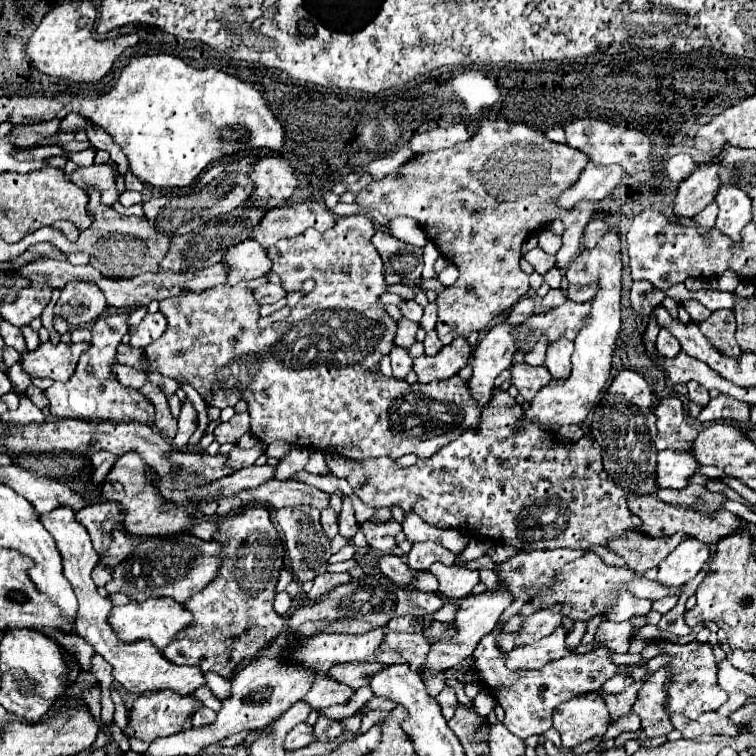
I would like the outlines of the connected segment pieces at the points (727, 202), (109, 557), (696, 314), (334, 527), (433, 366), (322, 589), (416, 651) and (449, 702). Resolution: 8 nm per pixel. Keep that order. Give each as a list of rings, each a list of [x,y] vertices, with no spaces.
[[[724,184],[716,194],[716,204],[720,208],[716,218],[716,228],[738,242],[740,230],[752,220],[750,196],[744,190],[740,190],[736,184]]]
[[[116,528],[112,544],[108,546],[106,554],[100,558],[100,566],[110,566],[110,568],[118,566],[120,562],[124,562],[124,558],[128,558],[134,544],[136,544],[136,538],[132,534],[128,534],[122,528]]]
[[[686,300],[686,302],[684,302],[684,308],[690,312],[690,318],[692,318],[694,322],[706,320],[706,318],[710,316],[710,310],[708,310],[706,306],[702,306],[700,302],[696,302],[696,300]]]
[[[330,506],[322,510],[320,522],[322,522],[322,528],[326,530],[326,536],[332,540],[338,534],[338,520],[336,520],[336,512]]]
[[[456,338],[452,344],[444,346],[434,356],[420,356],[414,360],[414,372],[420,384],[428,384],[432,380],[446,380],[458,374],[472,356],[472,348],[464,338]]]
[[[324,572],[320,576],[314,578],[314,586],[308,592],[310,600],[318,600],[320,596],[324,596],[326,592],[330,592],[332,588],[340,586],[340,584],[348,584],[352,582],[352,576],[348,572],[340,572],[340,574],[332,574],[332,572]]]
[[[386,629],[379,651],[384,654],[396,651],[402,660],[410,664],[412,670],[420,672],[420,666],[428,656],[428,642],[420,634],[398,634]]]
[[[446,686],[446,688],[438,694],[438,702],[440,702],[440,708],[442,708],[444,718],[446,718],[446,720],[452,718],[454,710],[456,710],[456,706],[458,706],[458,700],[456,700],[456,694],[454,694],[454,690],[452,690],[450,686]]]

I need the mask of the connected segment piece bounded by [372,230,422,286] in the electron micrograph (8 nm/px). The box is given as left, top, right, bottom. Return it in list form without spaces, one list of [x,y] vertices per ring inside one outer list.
[[[378,230],[372,236],[372,244],[382,256],[384,272],[402,276],[404,284],[416,284],[422,278],[422,250],[400,242],[388,232]]]

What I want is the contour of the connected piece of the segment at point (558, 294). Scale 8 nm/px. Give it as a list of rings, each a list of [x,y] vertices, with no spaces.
[[[556,288],[556,290],[550,290],[550,292],[542,298],[542,304],[544,304],[544,308],[556,308],[556,306],[560,306],[564,300],[566,300],[564,292],[562,292],[560,288]]]

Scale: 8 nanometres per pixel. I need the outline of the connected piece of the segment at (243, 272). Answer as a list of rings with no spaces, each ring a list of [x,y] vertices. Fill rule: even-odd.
[[[244,240],[232,246],[222,258],[222,262],[232,268],[228,276],[228,284],[232,286],[238,284],[242,278],[244,280],[260,278],[266,272],[270,272],[270,266],[272,266],[268,252],[256,240]]]

